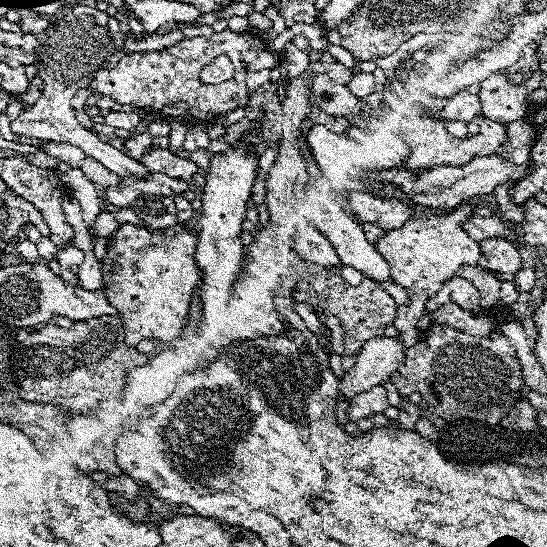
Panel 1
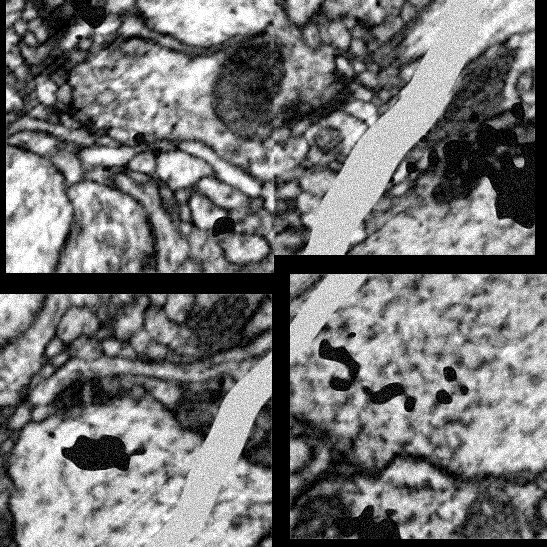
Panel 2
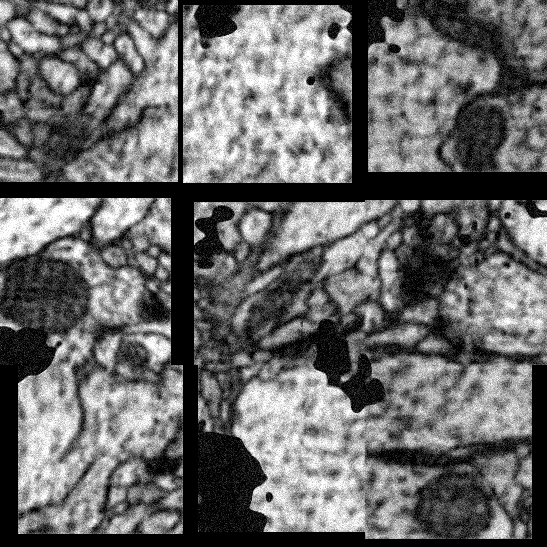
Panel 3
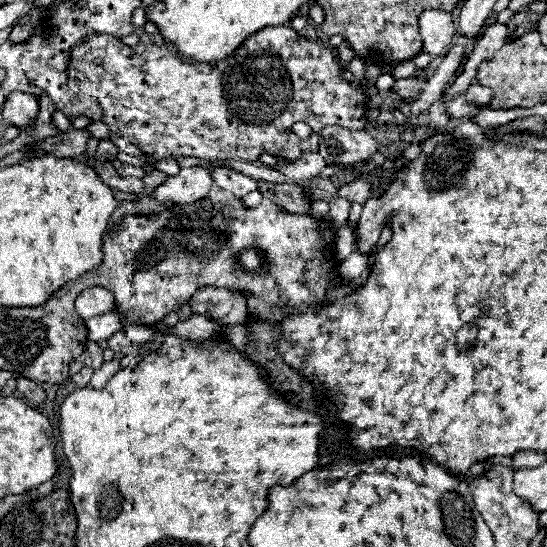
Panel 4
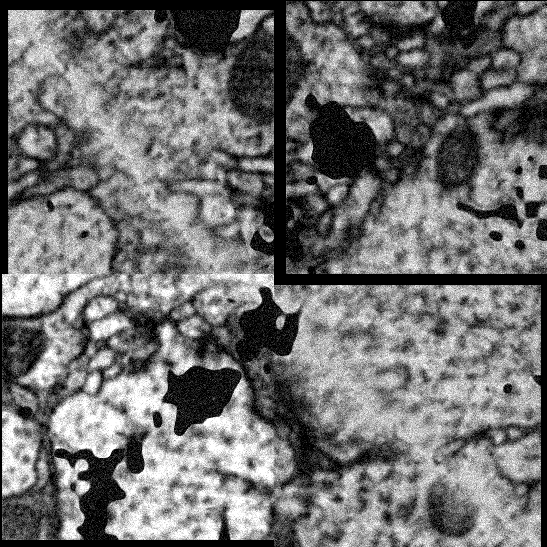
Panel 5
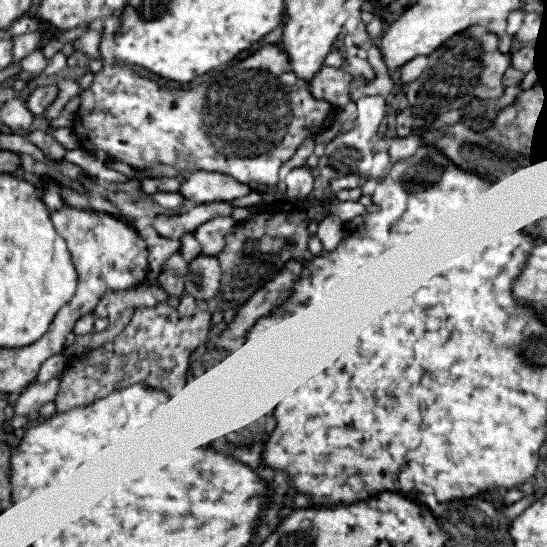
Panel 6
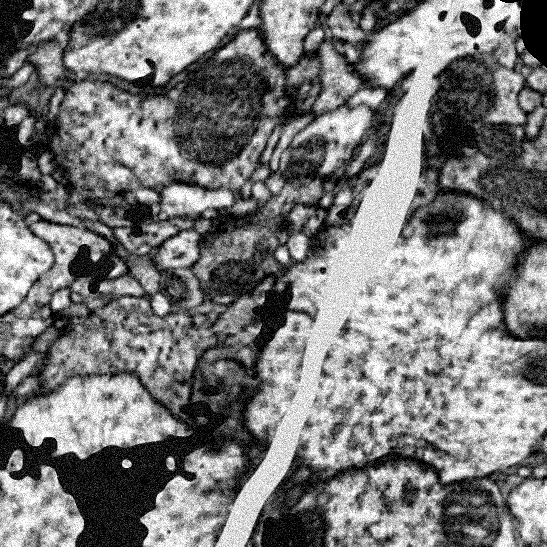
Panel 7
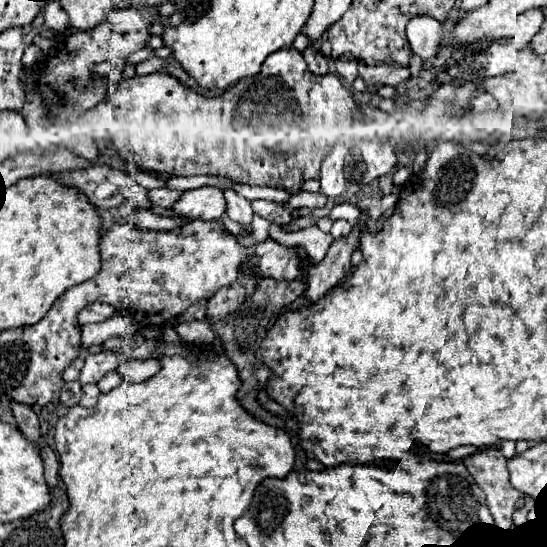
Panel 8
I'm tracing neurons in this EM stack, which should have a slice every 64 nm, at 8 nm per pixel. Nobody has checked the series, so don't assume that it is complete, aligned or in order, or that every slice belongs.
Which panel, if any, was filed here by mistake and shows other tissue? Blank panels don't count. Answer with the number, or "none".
1

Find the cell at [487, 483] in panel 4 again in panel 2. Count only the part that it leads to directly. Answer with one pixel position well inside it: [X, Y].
[525, 497]

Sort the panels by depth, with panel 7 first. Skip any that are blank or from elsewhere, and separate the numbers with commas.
7, 6, 2, 3, 8, 5, 4

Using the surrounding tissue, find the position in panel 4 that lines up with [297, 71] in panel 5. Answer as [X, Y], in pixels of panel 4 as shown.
[285, 94]

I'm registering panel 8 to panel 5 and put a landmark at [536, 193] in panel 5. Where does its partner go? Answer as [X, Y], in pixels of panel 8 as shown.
[545, 179]

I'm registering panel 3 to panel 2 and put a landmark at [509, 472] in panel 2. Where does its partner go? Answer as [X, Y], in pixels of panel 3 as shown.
[482, 449]

